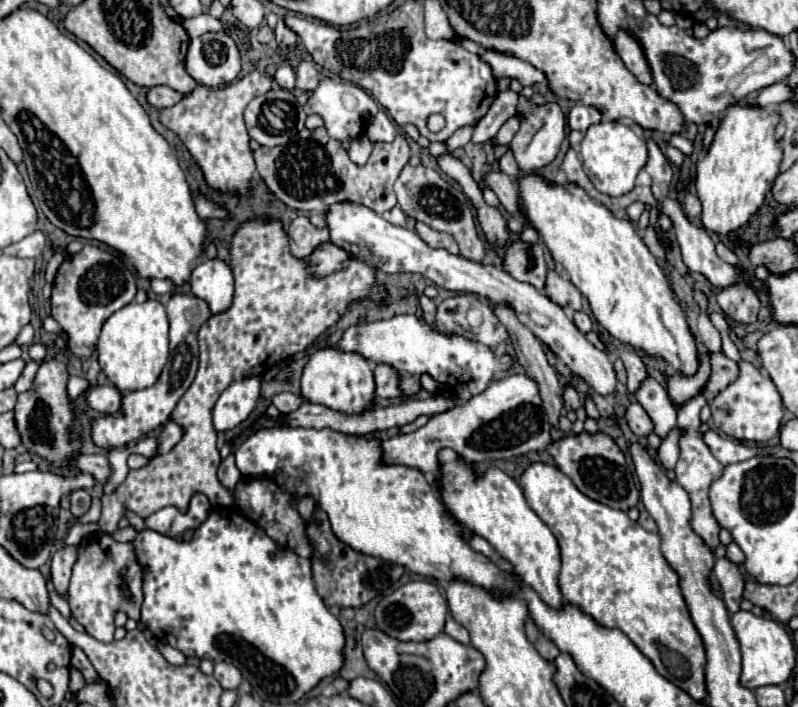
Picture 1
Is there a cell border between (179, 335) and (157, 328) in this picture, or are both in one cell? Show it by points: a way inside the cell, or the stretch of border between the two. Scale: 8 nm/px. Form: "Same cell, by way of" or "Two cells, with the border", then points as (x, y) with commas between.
Two cells, with the border (123, 393), (143, 390), (145, 387), (153, 386), (160, 377), (169, 356), (169, 320), (166, 307)

